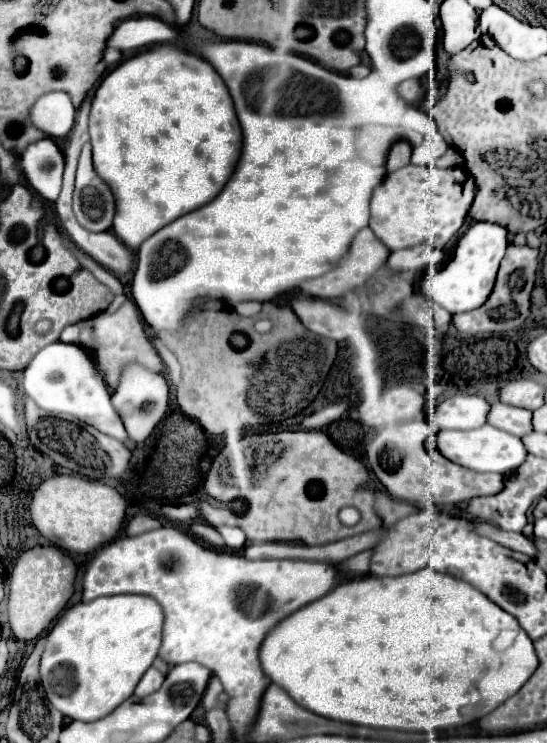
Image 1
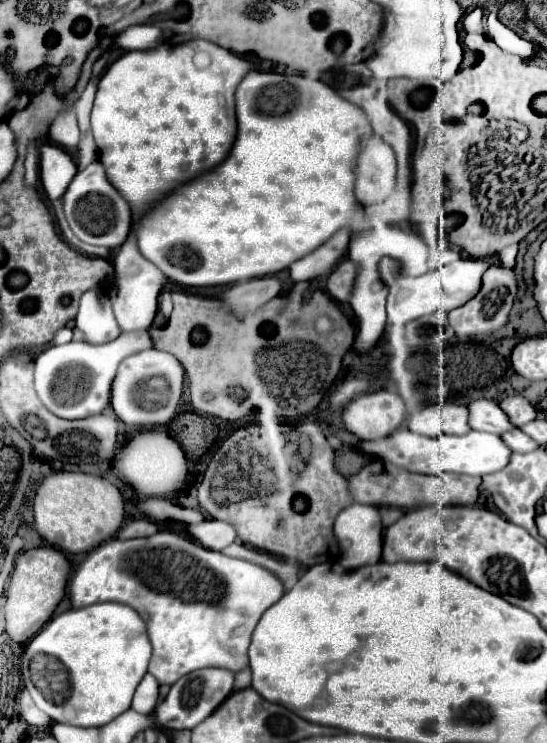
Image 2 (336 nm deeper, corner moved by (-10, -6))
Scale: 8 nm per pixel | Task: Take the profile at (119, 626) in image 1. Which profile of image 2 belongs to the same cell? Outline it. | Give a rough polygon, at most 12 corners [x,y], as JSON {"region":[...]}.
{"region":[[138,613],[52,617],[20,673],[52,721],[130,709],[150,641]]}

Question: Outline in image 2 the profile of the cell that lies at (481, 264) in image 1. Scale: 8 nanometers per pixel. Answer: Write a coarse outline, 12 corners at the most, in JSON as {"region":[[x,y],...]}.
{"region":[[482,259],[420,277],[388,271],[386,313],[404,325],[478,293]]}

